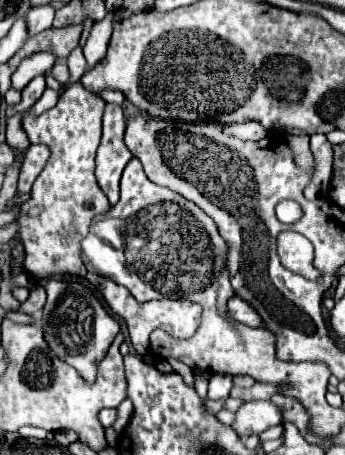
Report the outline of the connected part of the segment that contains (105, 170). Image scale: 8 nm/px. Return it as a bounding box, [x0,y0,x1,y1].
[96,104,132,206]

